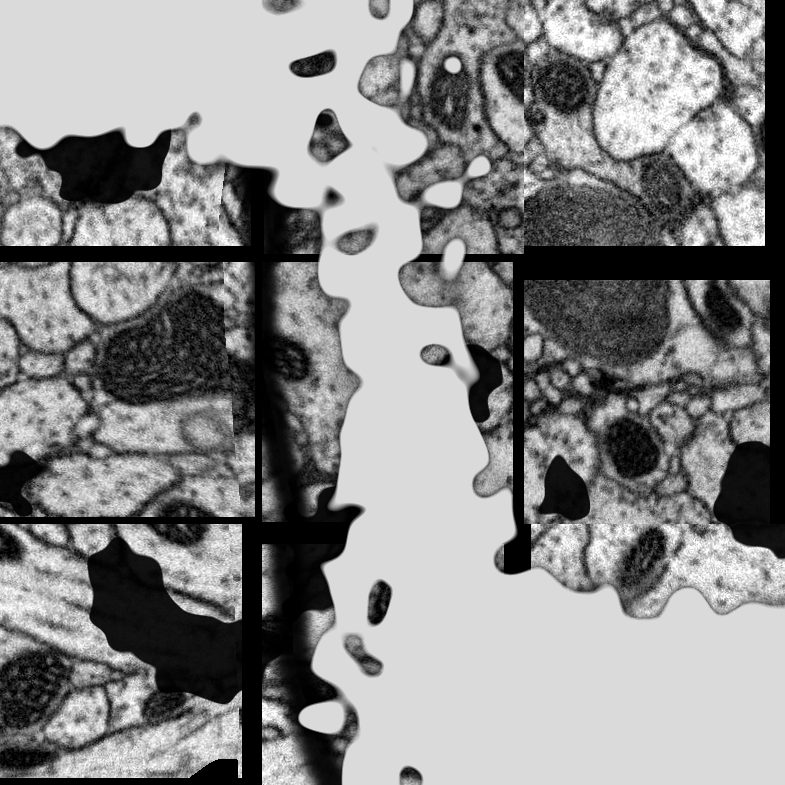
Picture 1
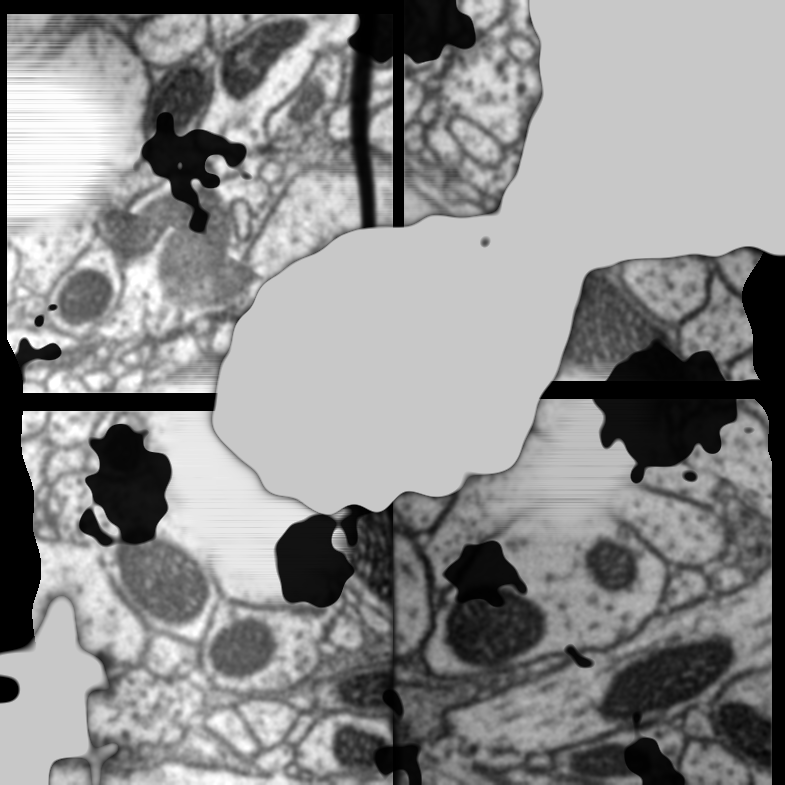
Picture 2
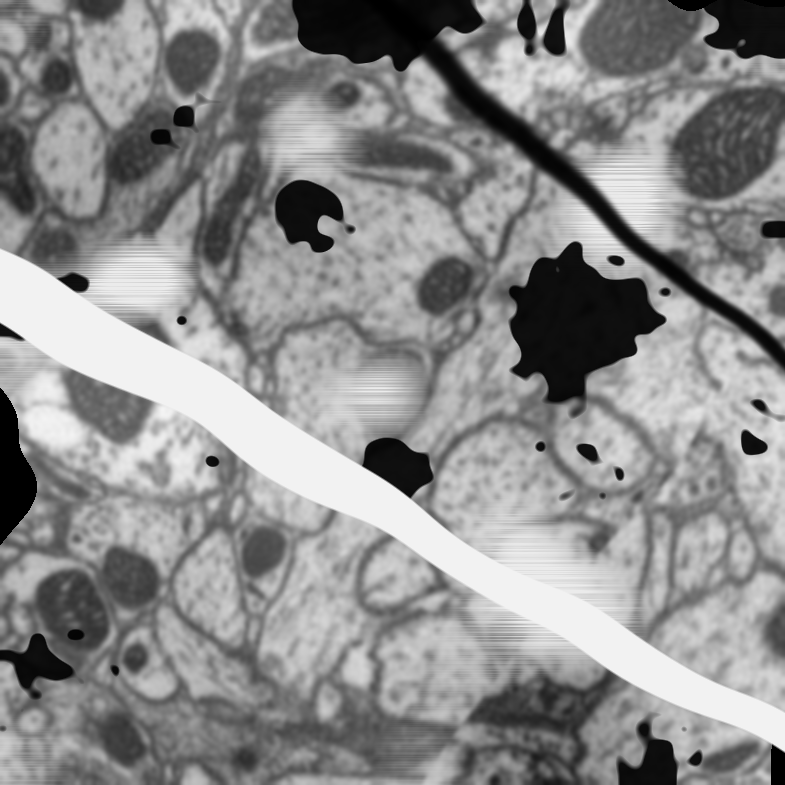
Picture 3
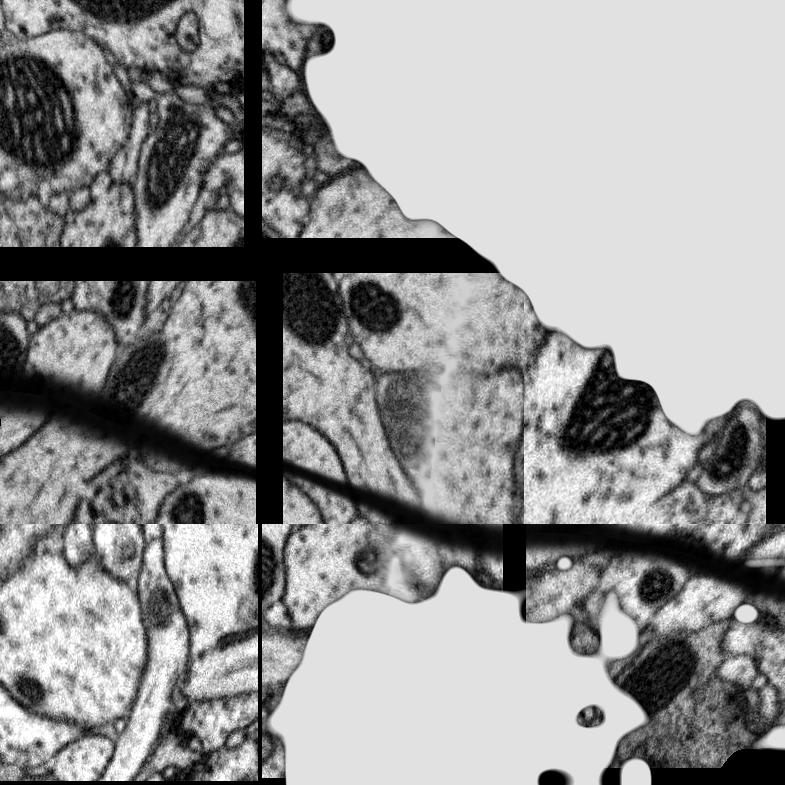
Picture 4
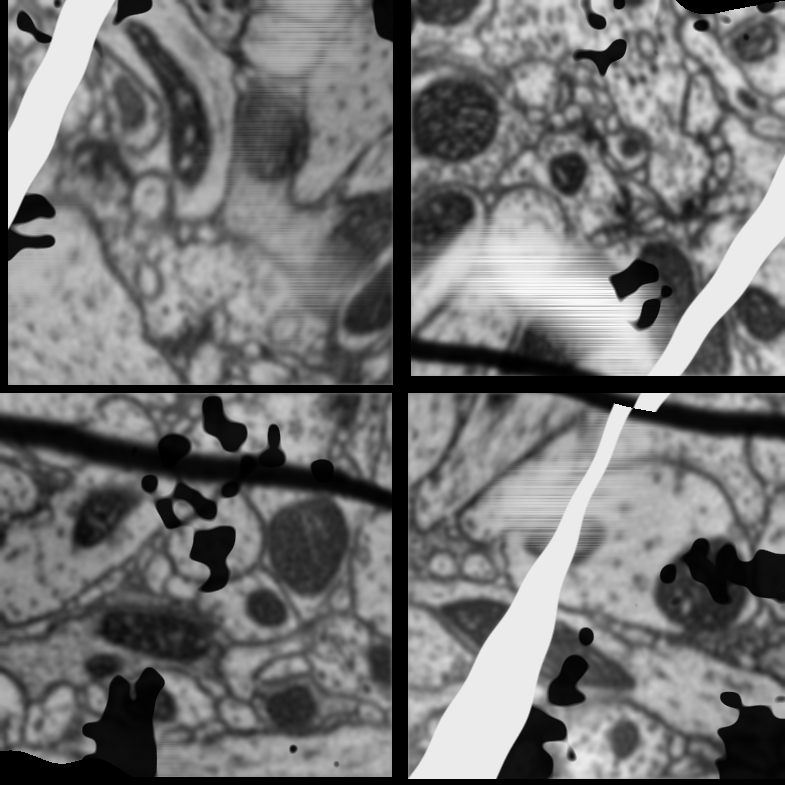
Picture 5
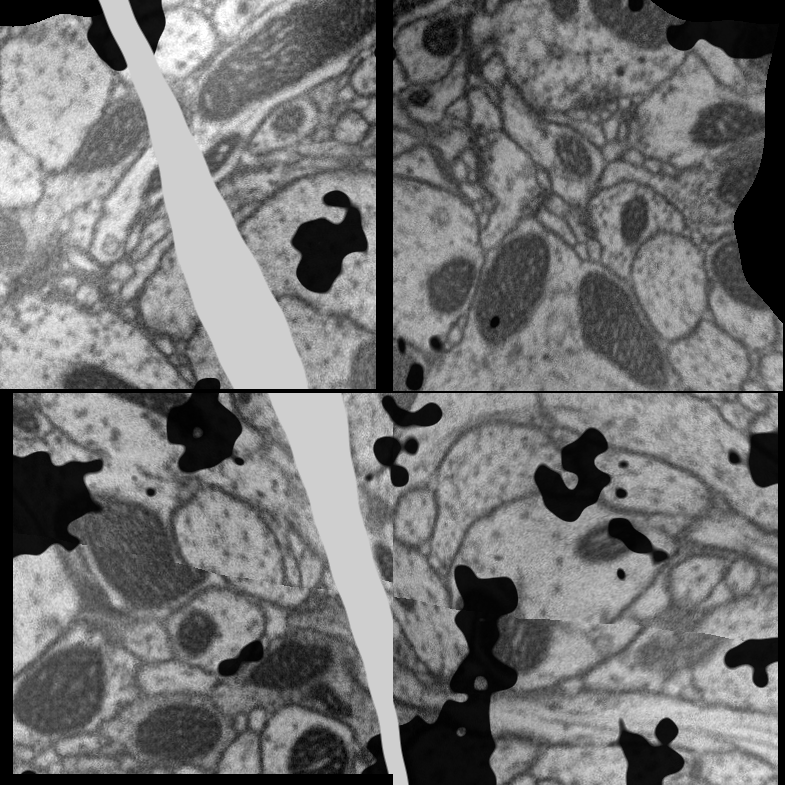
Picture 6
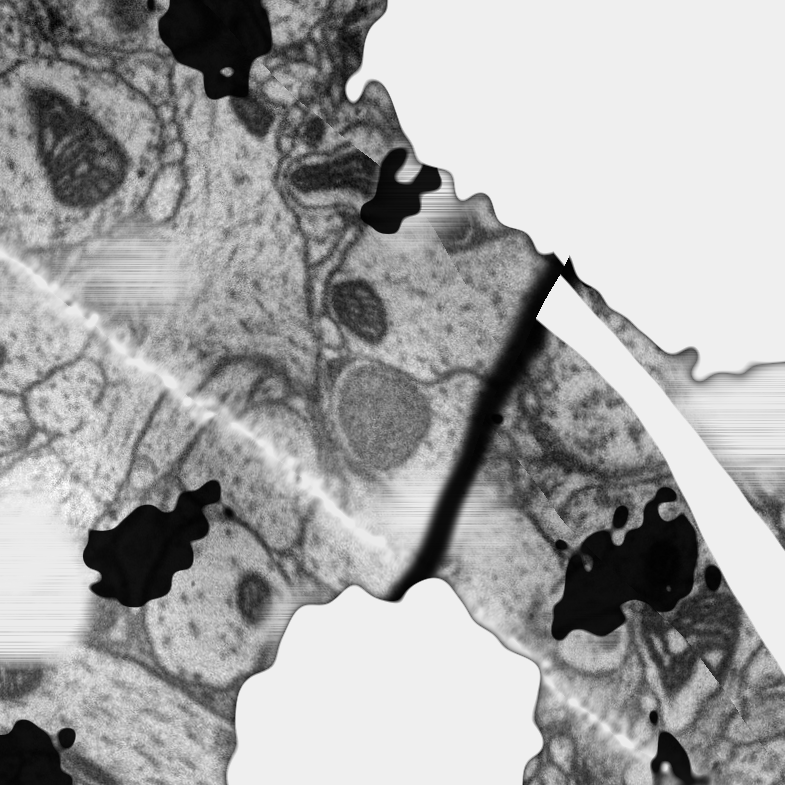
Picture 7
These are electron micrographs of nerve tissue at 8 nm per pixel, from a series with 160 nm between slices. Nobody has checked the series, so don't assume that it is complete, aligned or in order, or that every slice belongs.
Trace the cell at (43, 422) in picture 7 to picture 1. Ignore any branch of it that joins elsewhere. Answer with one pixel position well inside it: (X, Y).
(36, 299)

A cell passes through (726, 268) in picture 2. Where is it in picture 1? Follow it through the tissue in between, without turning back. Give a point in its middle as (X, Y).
(32, 227)

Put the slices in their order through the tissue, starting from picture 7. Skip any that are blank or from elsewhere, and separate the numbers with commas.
7, 3, 4, 6, 5, 2, 1

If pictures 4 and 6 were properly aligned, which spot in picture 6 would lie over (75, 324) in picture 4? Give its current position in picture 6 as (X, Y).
(674, 251)

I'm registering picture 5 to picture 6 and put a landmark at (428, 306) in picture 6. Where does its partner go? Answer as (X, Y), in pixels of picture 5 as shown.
(783, 334)

